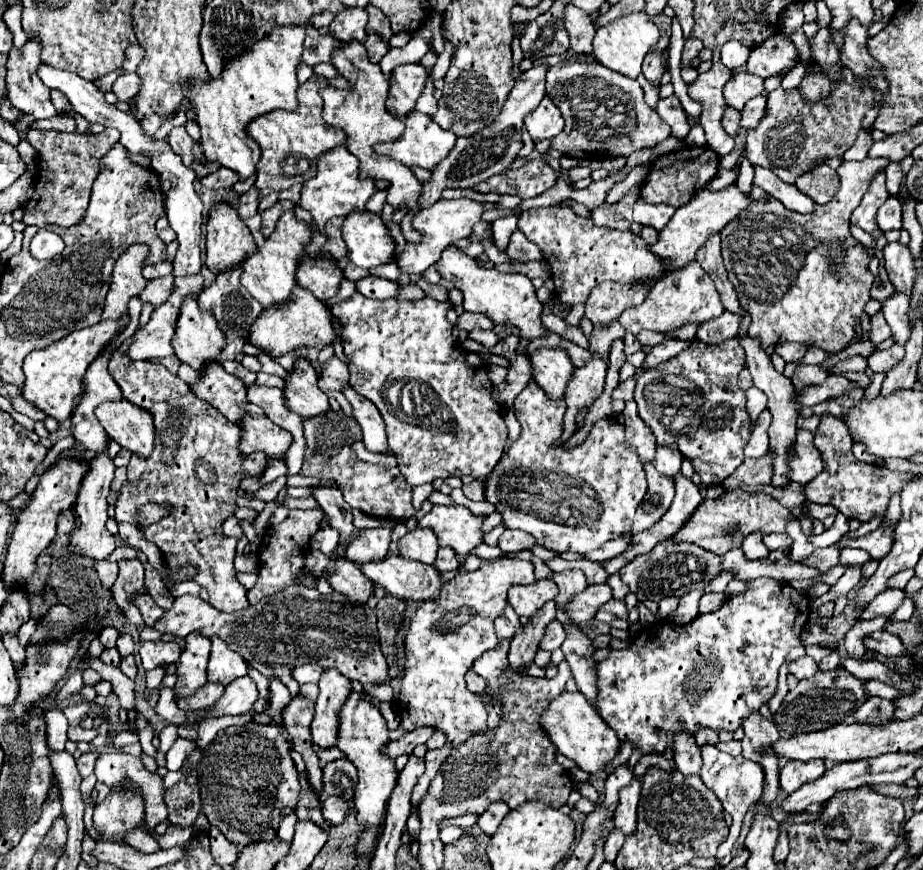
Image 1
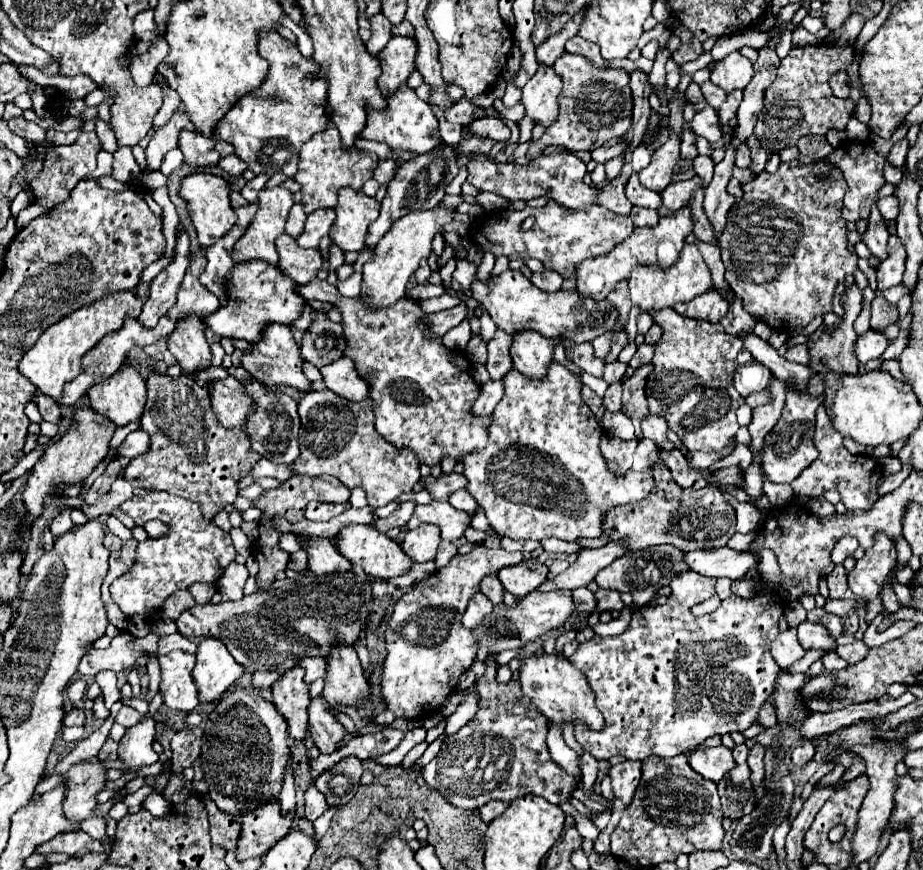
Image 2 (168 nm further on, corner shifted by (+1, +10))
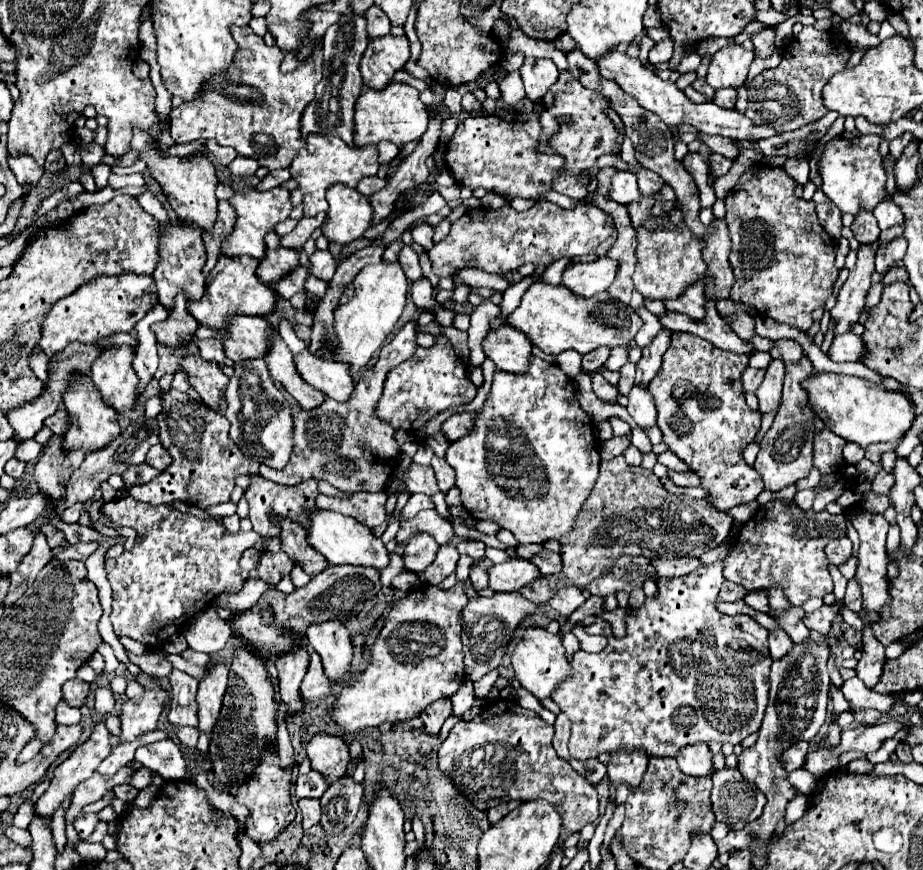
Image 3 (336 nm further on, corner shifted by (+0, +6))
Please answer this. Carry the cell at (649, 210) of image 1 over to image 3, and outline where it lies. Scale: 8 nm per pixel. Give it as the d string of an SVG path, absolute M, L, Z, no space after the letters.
M618 172L612 176L612 186L608 192L610 200L616 200L618 204L628 204L640 198L640 190L636 184L634 172Z

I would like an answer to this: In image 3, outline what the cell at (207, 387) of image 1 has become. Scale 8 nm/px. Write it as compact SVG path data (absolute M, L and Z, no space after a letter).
M180 292L180 296L176 296L174 308L170 310L168 320L152 326L156 340L170 350L180 348L180 342L184 338L192 338L196 328L198 328L198 322L186 310L186 296L182 292Z

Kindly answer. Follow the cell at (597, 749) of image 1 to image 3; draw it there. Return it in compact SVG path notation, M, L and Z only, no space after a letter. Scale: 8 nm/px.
M530 626L524 630L520 642L516 644L516 648L512 652L512 668L514 668L514 674L516 674L518 682L522 684L522 688L532 692L538 700L550 698L552 690L560 682L568 680L568 676L572 672L572 668L566 660L562 638L558 634L550 634L548 630L536 628L536 626Z

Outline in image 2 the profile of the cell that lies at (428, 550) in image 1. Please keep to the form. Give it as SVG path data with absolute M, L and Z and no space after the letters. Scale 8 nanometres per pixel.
M421 524L421 526L405 532L401 548L415 562L427 562L427 560L435 558L439 542L441 542L439 528L435 524Z

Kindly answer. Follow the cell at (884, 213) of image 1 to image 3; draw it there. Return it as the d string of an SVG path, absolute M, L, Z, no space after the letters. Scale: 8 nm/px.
M888 198L888 200L884 200L882 204L878 204L878 206L874 208L874 212L872 212L872 214L876 216L878 226L880 226L882 230L888 230L888 228L898 226L898 224L902 224L902 222L904 222L904 216L902 216L900 208L896 208L896 204L894 204L890 198Z

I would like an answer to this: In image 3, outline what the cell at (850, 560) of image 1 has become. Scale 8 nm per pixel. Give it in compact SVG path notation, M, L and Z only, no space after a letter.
M836 538L836 540L830 540L824 552L826 552L828 560L838 566L838 564L842 564L844 560L850 558L850 554L852 554L852 542L850 542L850 538Z

